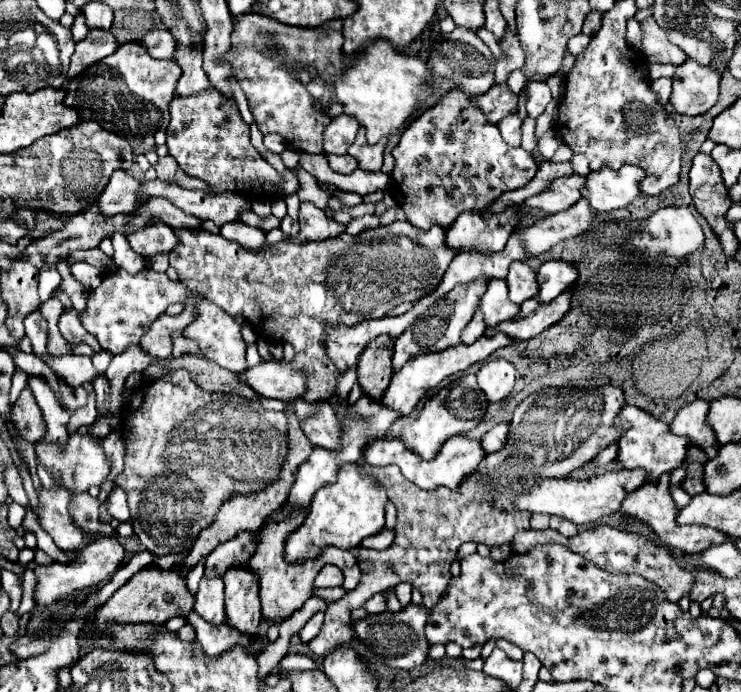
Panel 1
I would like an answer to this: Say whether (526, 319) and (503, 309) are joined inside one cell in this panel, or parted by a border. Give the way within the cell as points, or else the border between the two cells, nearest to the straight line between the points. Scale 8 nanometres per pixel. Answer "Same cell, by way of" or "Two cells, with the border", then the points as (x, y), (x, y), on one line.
Two cells, with the border (487, 327), (493, 327), (499, 325), (500, 323), (503, 323), (504, 321), (509, 321), (510, 319), (516, 318), (516, 315), (520, 312), (520, 306)

